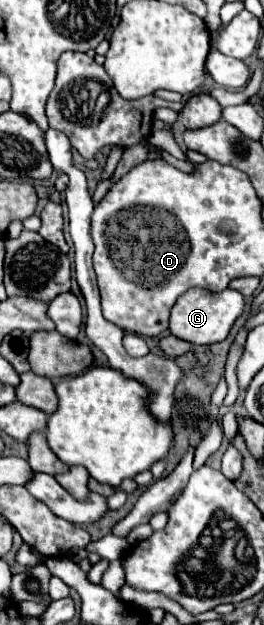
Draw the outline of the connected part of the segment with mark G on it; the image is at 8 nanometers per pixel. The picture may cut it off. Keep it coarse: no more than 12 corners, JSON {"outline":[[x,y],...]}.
{"outline":[[226,288],[184,292],[170,332],[190,344],[222,342],[244,310]]}

